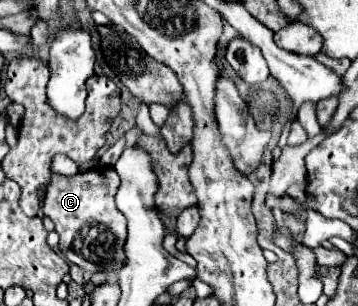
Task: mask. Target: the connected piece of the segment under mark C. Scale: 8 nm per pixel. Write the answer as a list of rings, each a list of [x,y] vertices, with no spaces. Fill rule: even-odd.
[[[96,167],[70,177],[54,175],[46,187],[42,213],[54,221],[54,231],[60,235],[58,251],[84,271],[114,271],[124,265],[126,217],[114,203],[118,183],[118,173],[112,167]]]

